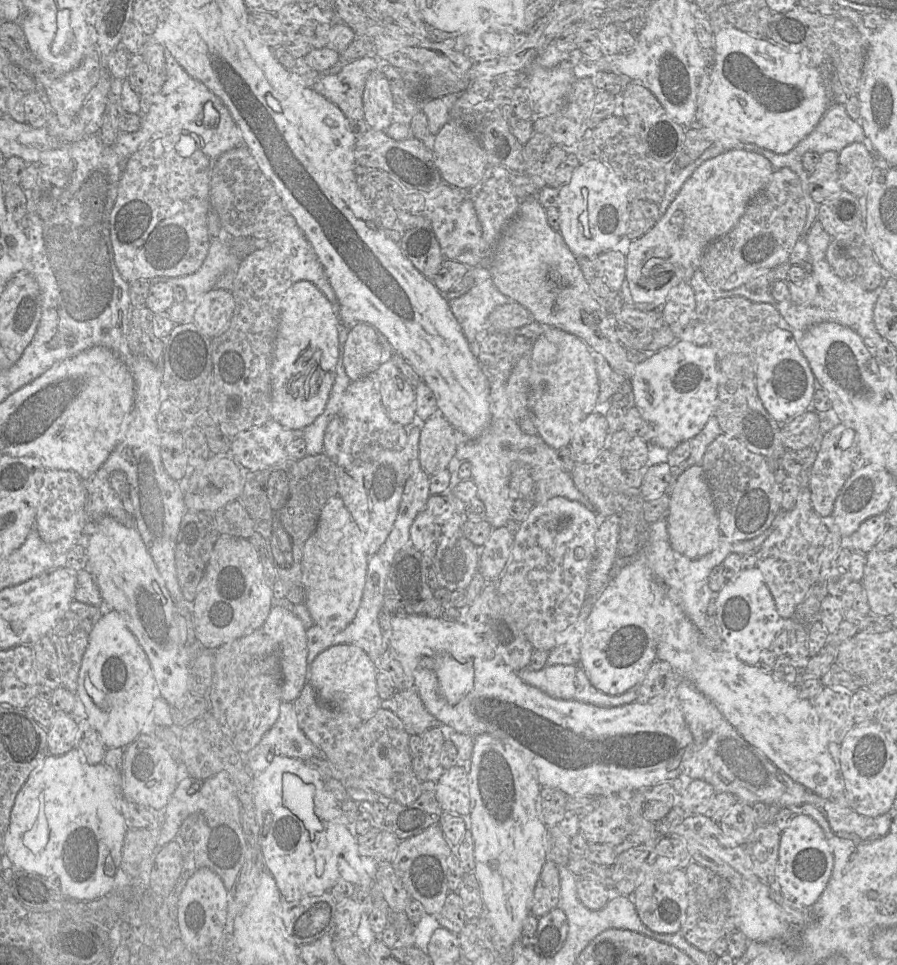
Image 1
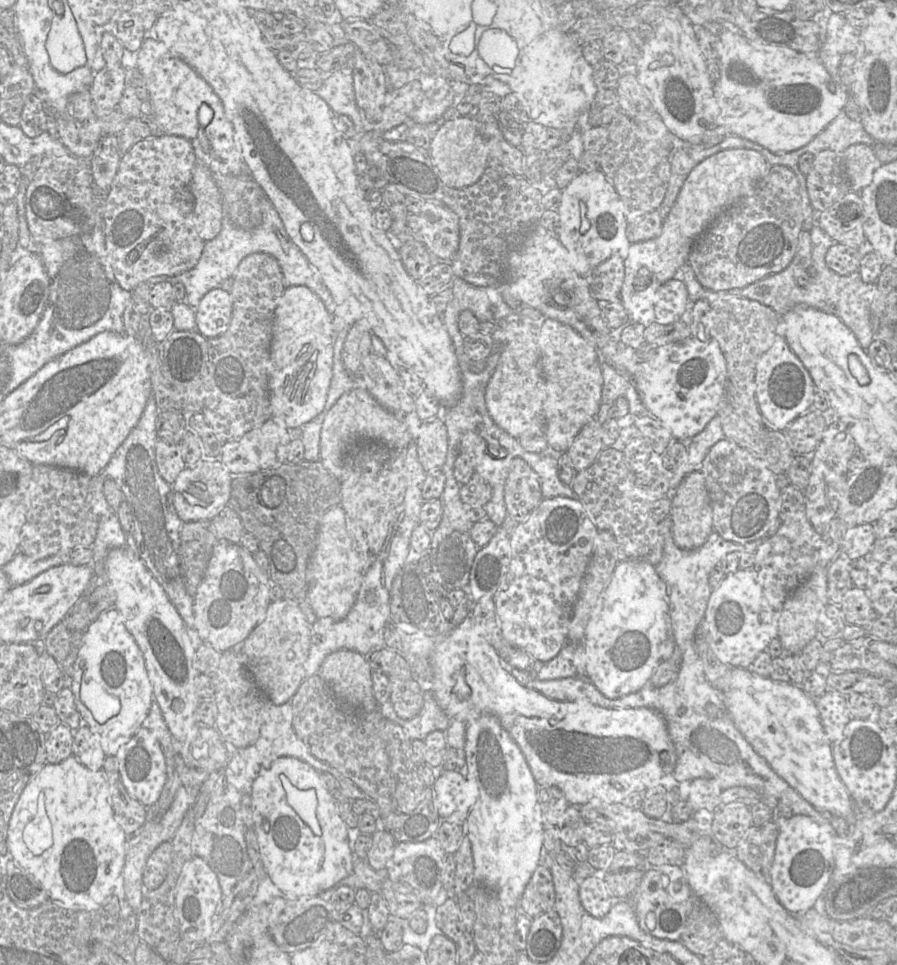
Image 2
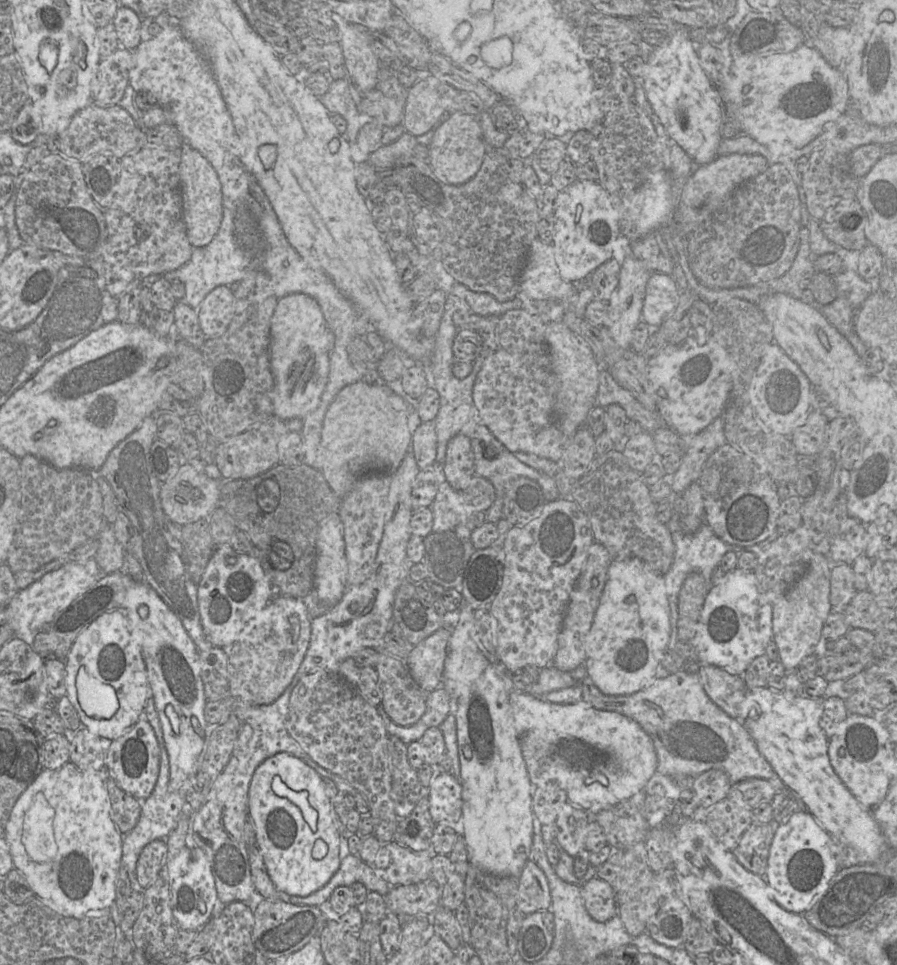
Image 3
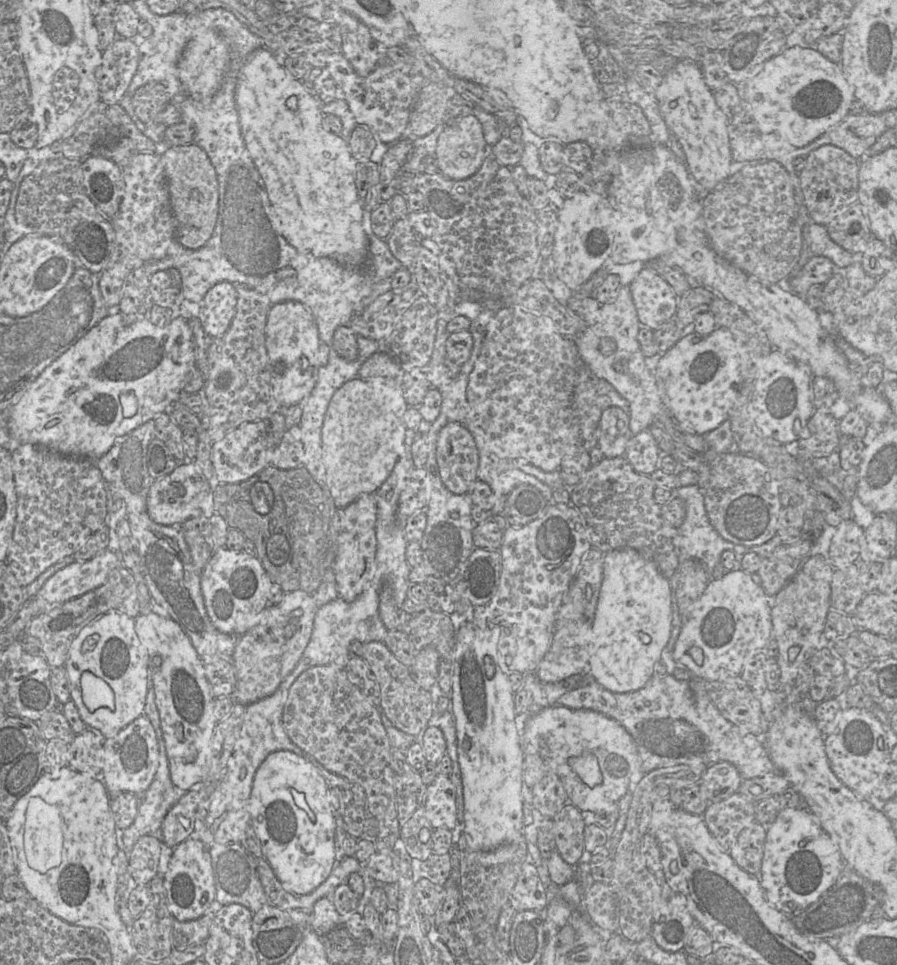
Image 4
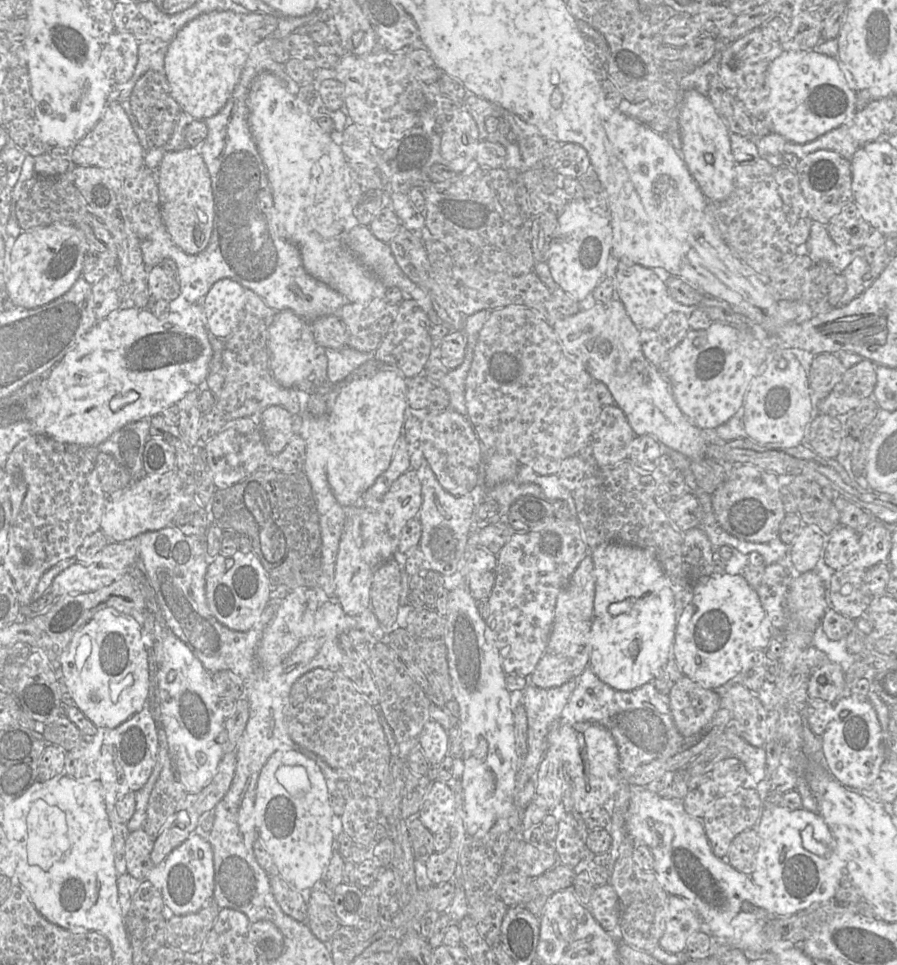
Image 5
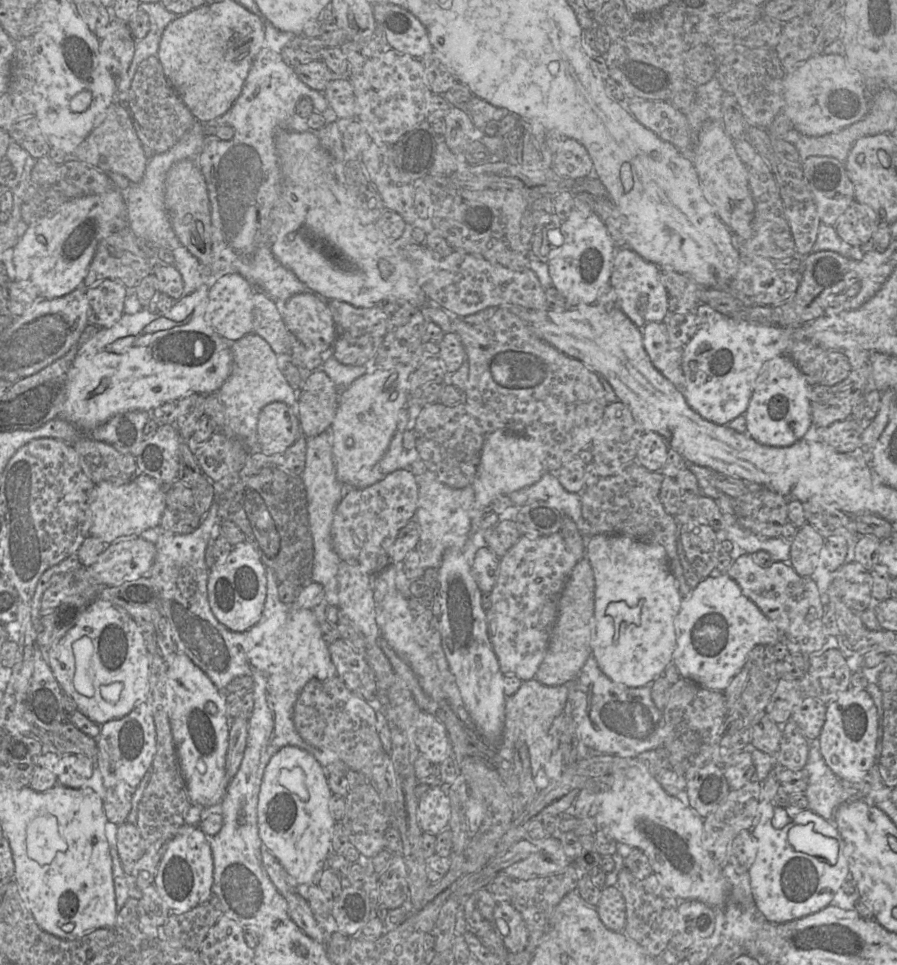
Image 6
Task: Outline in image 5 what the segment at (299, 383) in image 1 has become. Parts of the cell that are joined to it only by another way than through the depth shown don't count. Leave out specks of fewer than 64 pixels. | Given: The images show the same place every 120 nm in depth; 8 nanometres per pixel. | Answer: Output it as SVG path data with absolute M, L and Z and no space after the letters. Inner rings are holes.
M288 309L276 311L268 329L269 369L274 379L284 387L295 387L311 375L319 354L327 358L325 348L315 342L310 322Z

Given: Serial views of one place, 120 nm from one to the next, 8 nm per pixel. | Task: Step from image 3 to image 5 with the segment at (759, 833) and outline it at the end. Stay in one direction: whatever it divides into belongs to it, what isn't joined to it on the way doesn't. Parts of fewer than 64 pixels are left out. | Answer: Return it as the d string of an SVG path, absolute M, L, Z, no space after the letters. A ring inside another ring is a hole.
M753 827L733 839L726 860L737 871L750 876L755 867L758 847L759 838Z

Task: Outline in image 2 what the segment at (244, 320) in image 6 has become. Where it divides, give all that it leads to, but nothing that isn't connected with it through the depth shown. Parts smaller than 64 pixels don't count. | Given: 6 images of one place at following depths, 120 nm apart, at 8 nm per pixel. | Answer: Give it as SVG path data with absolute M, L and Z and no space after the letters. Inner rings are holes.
M218 287L207 292L196 308L198 332L212 339L229 327L233 314L231 293Z

